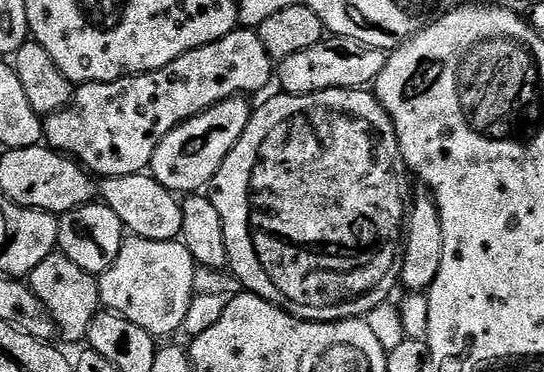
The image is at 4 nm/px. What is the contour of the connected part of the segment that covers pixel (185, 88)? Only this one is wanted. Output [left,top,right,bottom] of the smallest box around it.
[42,26,275,178]

